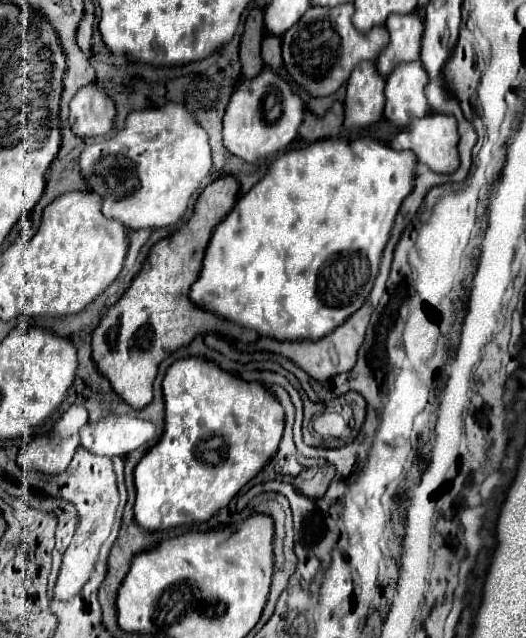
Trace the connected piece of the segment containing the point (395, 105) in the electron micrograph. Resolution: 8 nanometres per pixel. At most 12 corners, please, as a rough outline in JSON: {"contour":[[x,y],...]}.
{"contour":[[421,61],[387,77],[385,117],[405,127],[427,115]]}

